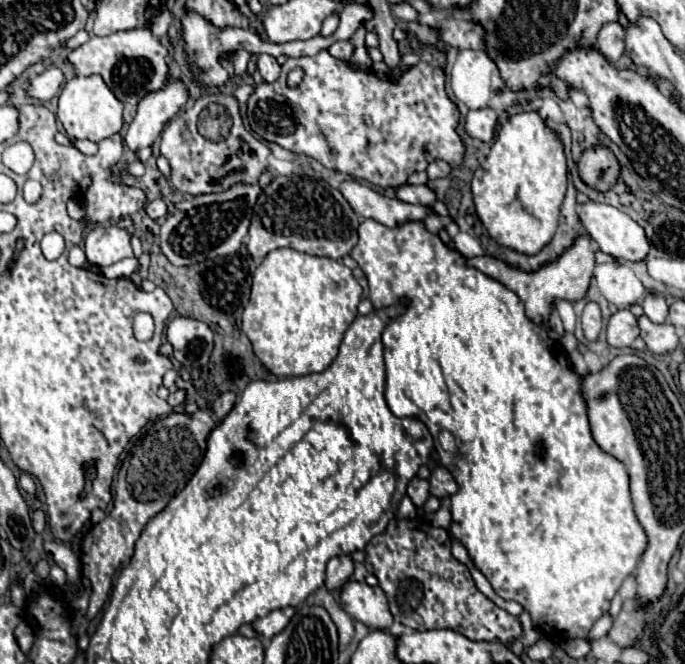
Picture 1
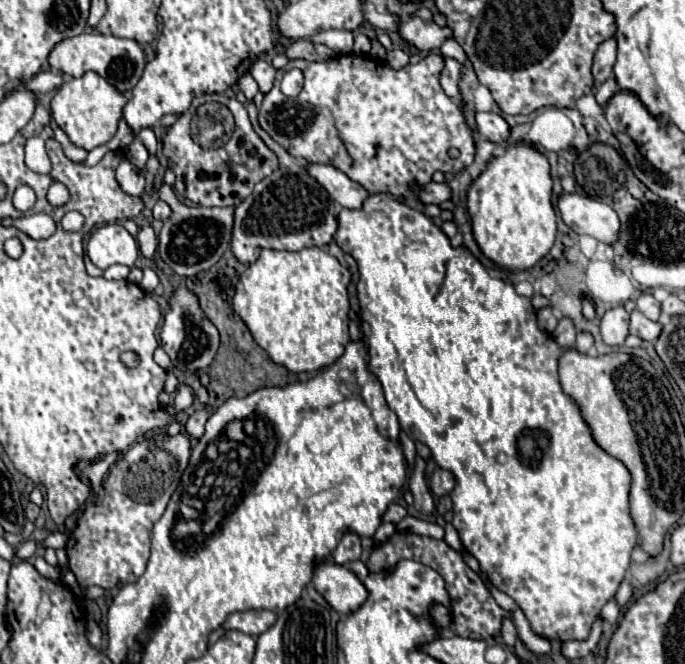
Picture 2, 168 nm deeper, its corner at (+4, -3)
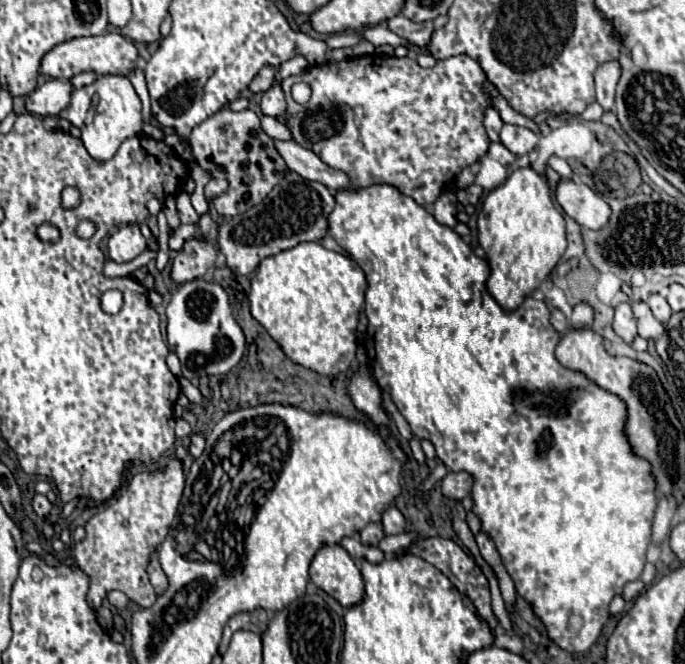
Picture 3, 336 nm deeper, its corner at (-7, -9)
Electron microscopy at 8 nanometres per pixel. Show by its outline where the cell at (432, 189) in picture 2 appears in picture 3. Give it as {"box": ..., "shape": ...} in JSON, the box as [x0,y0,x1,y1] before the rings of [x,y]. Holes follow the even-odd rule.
{"box":[457,184,483,206],"shape":[[[471,184],[471,186],[467,186],[467,188],[459,188],[459,190],[457,190],[457,200],[459,200],[463,206],[465,206],[465,204],[477,204],[481,192],[483,192],[481,186]]]}

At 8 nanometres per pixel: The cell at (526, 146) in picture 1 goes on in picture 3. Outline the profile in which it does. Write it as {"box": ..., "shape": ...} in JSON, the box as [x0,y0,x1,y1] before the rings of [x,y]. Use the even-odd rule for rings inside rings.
{"box":[479,166,567,310],"shape":[[[531,166],[517,168],[501,186],[489,192],[489,196],[483,202],[483,208],[479,212],[479,244],[487,254],[487,262],[491,266],[491,276],[487,280],[487,288],[491,296],[507,310],[515,310],[523,296],[531,294],[555,268],[559,258],[563,256],[567,248],[567,236],[565,236],[565,220],[561,212],[553,204],[553,196],[549,190],[549,184],[545,176],[535,172]]]}

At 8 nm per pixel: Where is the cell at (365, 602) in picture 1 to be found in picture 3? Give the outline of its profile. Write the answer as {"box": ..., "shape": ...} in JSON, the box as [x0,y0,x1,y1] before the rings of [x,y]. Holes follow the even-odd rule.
{"box":[309,546,363,608],"shape":[[[323,546],[309,568],[311,582],[333,596],[343,608],[363,598],[363,576],[341,546]]]}

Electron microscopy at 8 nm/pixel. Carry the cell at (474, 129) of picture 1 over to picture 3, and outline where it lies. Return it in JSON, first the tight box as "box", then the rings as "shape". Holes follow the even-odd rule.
{"box":[499,124,539,156],"shape":[[[503,124],[499,138],[501,138],[501,144],[517,156],[529,154],[539,142],[539,136],[535,132],[521,126],[513,126],[513,124]]]}

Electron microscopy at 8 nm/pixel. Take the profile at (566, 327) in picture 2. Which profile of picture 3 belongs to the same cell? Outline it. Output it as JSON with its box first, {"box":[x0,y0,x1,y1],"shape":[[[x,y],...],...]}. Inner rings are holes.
{"box":[569,304,593,330],"shape":[[[577,304],[577,306],[573,308],[571,318],[569,318],[569,326],[571,326],[573,330],[585,330],[585,328],[589,328],[591,324],[593,324],[593,310],[591,310],[591,306],[587,306],[587,304]]]}

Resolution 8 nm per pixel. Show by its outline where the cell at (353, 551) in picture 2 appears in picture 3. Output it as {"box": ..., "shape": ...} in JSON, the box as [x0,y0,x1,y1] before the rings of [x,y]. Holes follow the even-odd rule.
{"box":[359,524,383,546],"shape":[[[367,524],[359,532],[359,536],[361,536],[361,544],[365,544],[365,546],[377,546],[381,542],[381,539],[383,539],[383,528],[381,528],[381,524]]]}

